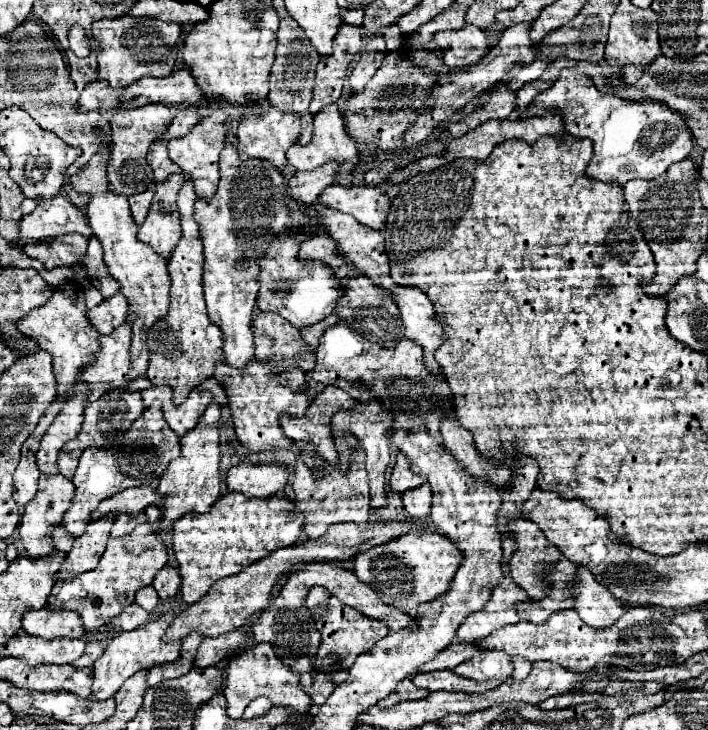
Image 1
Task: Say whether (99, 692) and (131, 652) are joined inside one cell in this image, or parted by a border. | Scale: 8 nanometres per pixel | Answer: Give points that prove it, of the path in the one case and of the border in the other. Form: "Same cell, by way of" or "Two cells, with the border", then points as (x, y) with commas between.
Same cell, by way of (112, 672)

